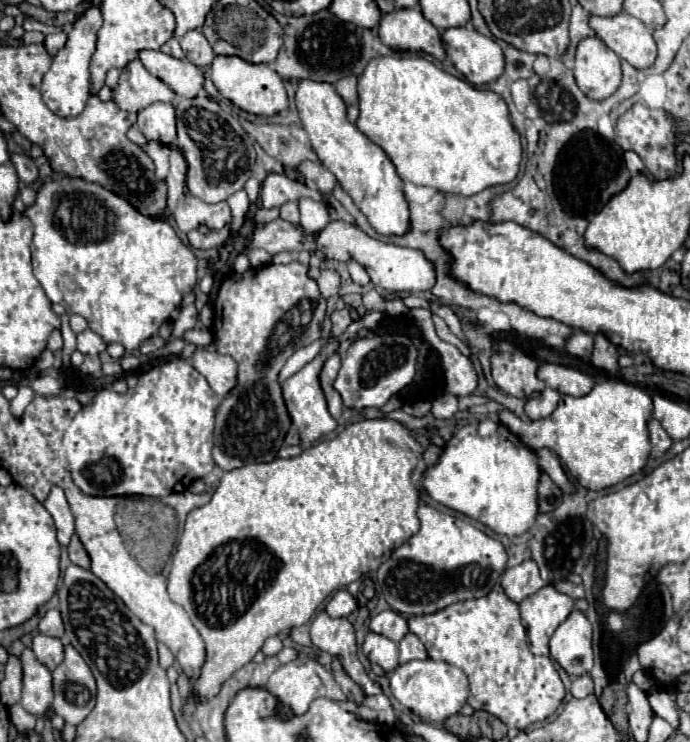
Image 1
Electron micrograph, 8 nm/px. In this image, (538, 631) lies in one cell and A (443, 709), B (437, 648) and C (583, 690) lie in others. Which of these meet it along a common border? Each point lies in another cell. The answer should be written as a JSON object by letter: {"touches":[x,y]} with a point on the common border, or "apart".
{"A":"apart","B":{"touches":[526,634]},"C":"apart"}

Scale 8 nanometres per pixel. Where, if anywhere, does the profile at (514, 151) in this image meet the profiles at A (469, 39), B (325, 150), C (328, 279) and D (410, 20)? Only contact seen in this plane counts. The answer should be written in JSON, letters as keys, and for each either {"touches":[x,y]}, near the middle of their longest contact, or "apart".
{"A":{"touches":[472,84]},"B":{"touches":[379,147]},"C":"apart","D":{"touches":[419,53]}}

